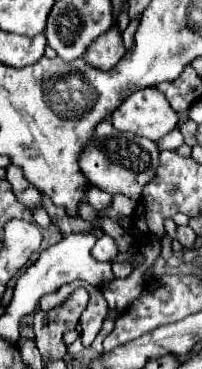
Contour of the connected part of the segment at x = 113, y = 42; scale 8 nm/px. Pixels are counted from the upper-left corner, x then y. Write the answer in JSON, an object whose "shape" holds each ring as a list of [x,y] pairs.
{"shape":[[[115,26],[109,32],[101,34],[97,40],[93,40],[93,44],[83,54],[83,60],[89,66],[101,68],[101,70],[109,70],[123,56],[125,56],[125,46],[123,46],[123,40],[121,40],[121,32]]]}

